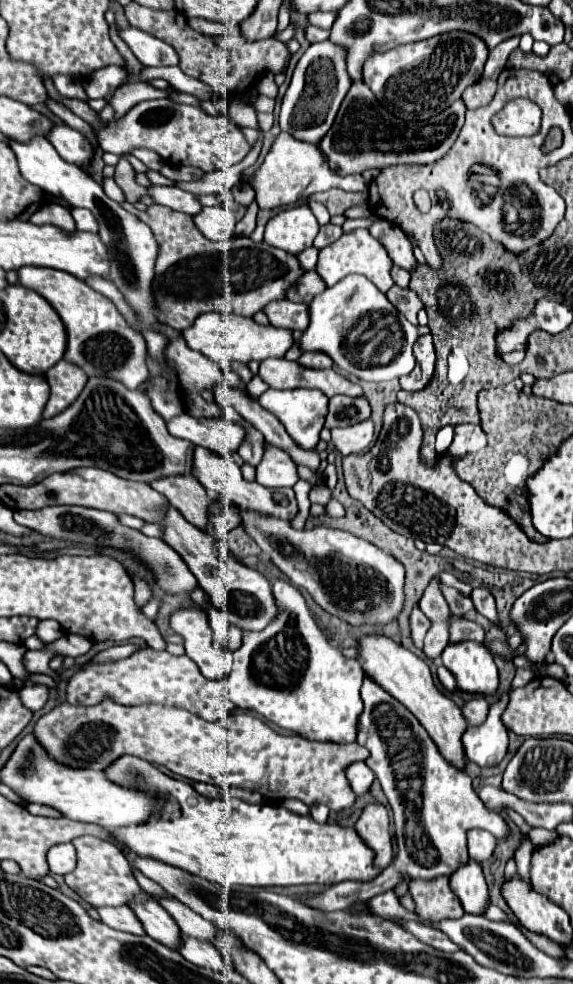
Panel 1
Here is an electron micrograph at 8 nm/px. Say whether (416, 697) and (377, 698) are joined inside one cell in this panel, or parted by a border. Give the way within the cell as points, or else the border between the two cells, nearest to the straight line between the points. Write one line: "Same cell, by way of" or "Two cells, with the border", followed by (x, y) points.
Two cells, with the border (365, 678), (370, 678), (376, 685), (379, 685), (384, 691), (390, 693), (395, 700), (404, 705), (420, 721), (438, 748)

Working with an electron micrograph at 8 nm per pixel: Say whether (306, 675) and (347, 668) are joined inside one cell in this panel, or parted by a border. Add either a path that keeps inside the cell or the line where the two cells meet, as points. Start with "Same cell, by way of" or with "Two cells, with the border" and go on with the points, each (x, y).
Same cell, by way of (326, 667)

